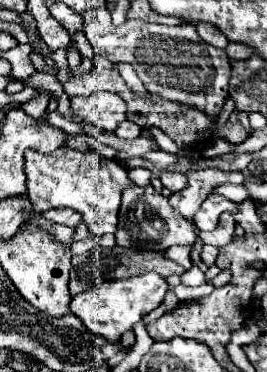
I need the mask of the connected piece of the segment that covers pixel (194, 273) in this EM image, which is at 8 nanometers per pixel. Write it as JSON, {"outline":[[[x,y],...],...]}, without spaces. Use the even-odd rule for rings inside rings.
{"outline":[[[192,268],[188,274],[182,276],[182,284],[186,284],[186,286],[200,286],[204,282],[206,282],[204,272],[200,272],[198,268]]]}

